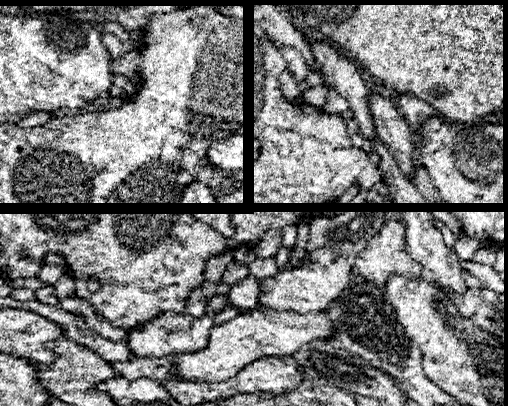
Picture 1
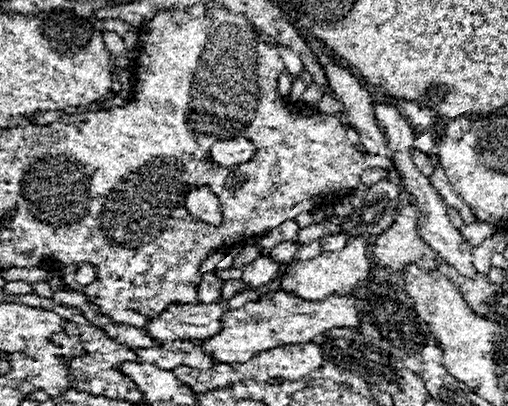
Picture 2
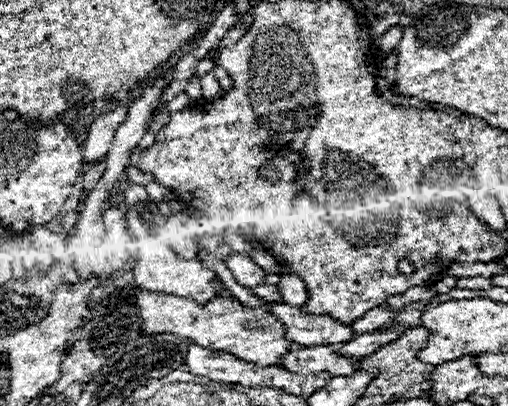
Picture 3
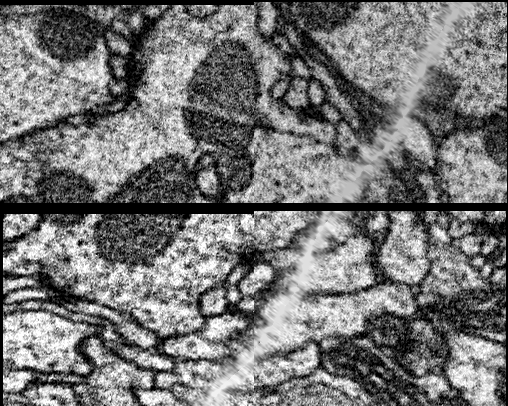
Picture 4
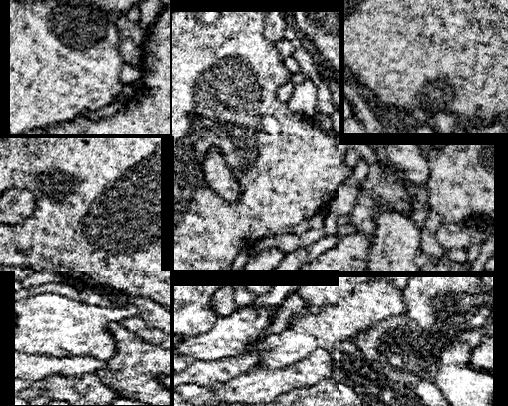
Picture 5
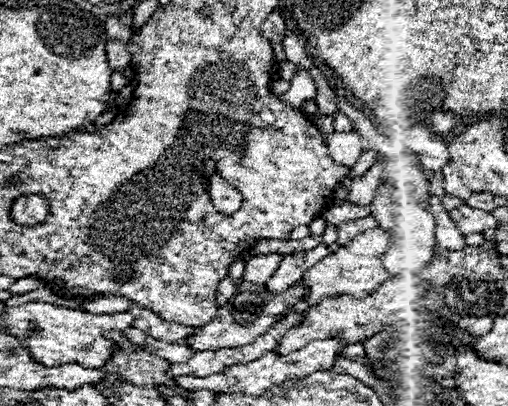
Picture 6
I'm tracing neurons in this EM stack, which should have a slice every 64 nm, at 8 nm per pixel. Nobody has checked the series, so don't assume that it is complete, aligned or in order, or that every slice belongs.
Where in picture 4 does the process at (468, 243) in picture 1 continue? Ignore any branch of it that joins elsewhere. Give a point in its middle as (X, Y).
(471, 245)

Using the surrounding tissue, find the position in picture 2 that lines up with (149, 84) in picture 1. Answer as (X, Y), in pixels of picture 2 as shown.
(152, 82)

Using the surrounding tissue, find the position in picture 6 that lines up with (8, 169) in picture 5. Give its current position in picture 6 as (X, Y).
(18, 174)

